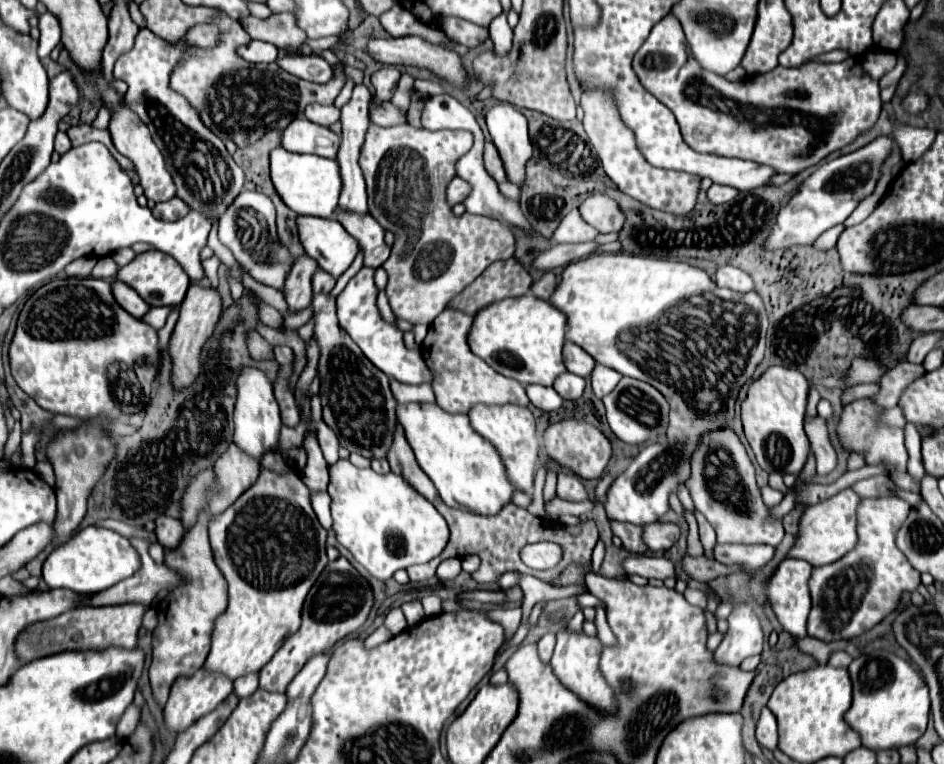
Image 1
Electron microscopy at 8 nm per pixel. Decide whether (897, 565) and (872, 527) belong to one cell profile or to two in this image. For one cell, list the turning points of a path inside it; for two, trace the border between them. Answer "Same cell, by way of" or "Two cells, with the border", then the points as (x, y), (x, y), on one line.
Same cell, by way of (875, 525)

